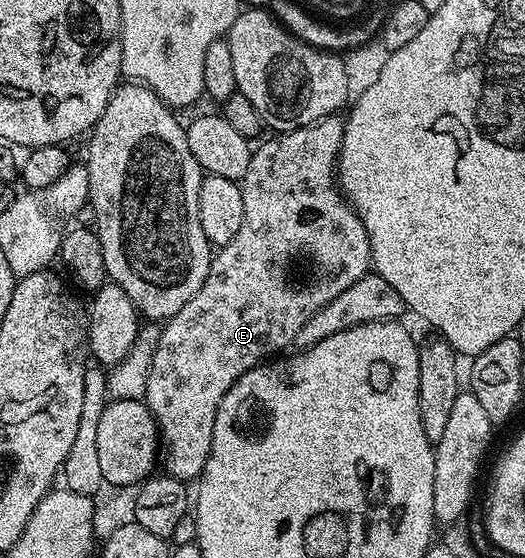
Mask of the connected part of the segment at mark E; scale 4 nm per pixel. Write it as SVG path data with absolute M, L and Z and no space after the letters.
M341 116L325 117L311 125L305 125L299 129L293 129L287 133L270 135L262 146L255 148L250 155L248 171L244 171L242 180L242 198L244 199L244 220L240 223L240 231L236 231L236 236L228 244L221 246L211 256L210 270L196 295L176 311L176 315L161 326L158 342L152 355L152 363L148 371L146 380L146 396L144 398L146 406L152 411L152 415L158 424L161 444L164 446L165 472L171 477L178 478L183 483L193 482L204 471L204 463L208 463L208 455L212 451L212 427L216 427L216 411L220 399L224 399L226 392L252 367L263 364L267 359L273 358L282 348L293 346L296 331L324 307L324 303L332 303L340 291L345 291L347 287L352 287L356 279L360 279L365 273L371 272L372 262L370 259L370 244L366 228L358 217L358 213L350 206L350 202L340 192L340 186L336 180L336 170L338 167L338 156L342 150L342 140L346 122Z

